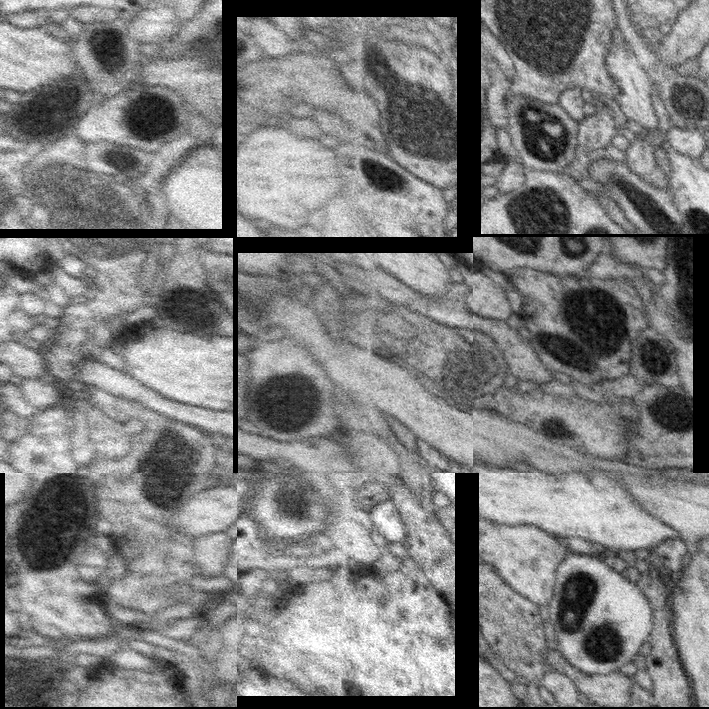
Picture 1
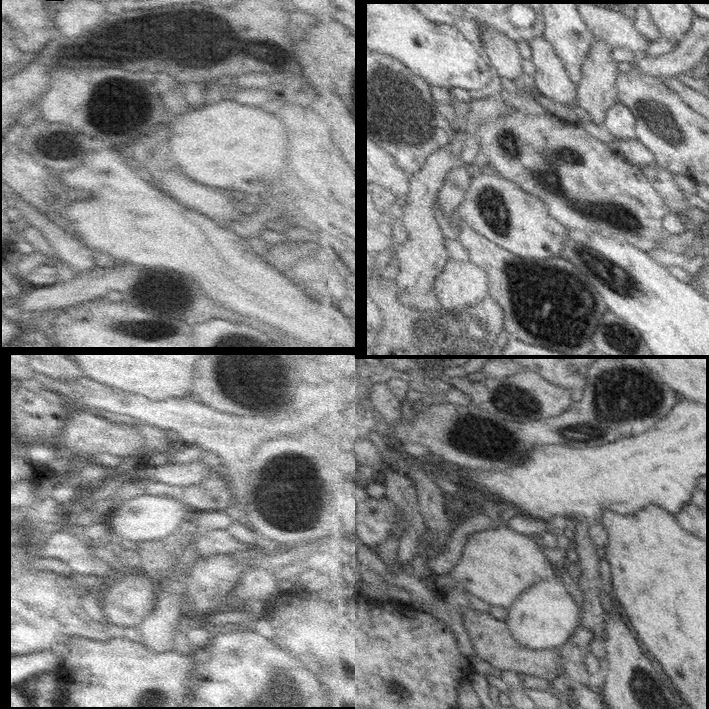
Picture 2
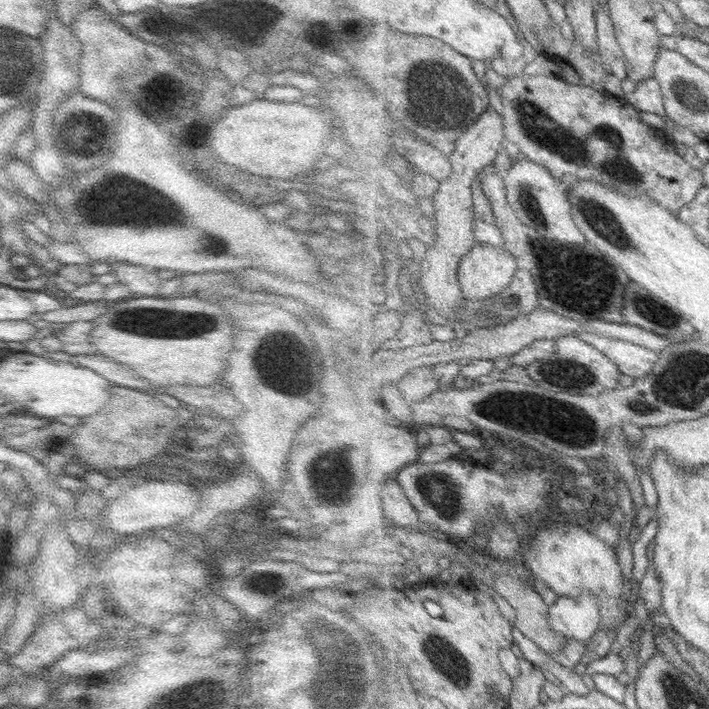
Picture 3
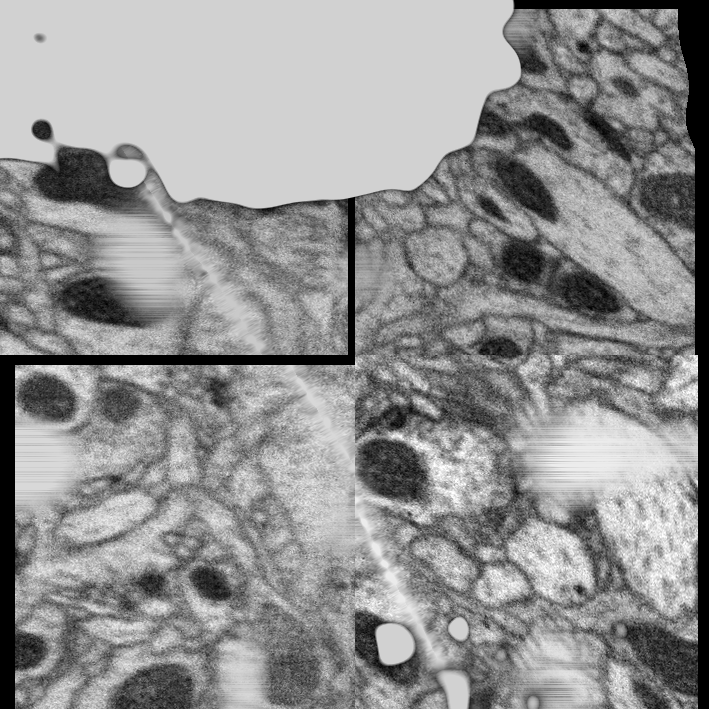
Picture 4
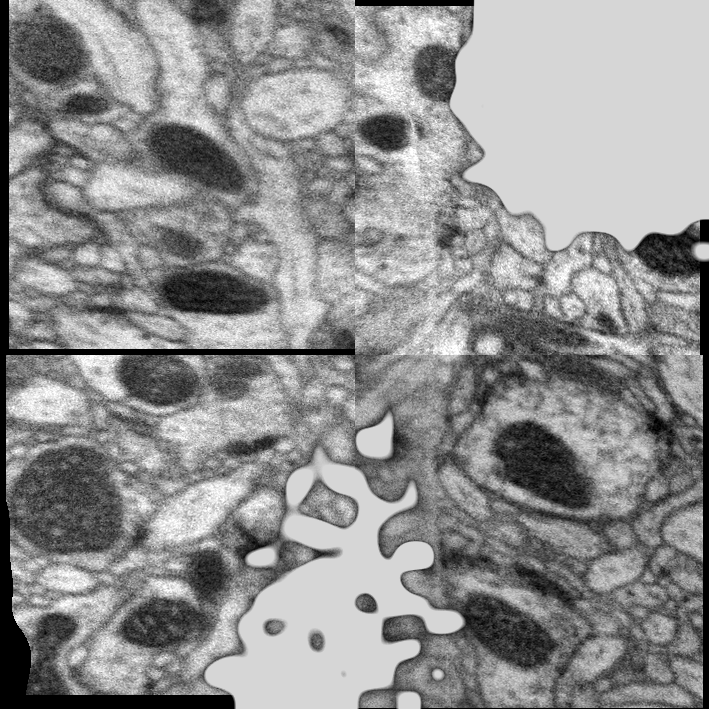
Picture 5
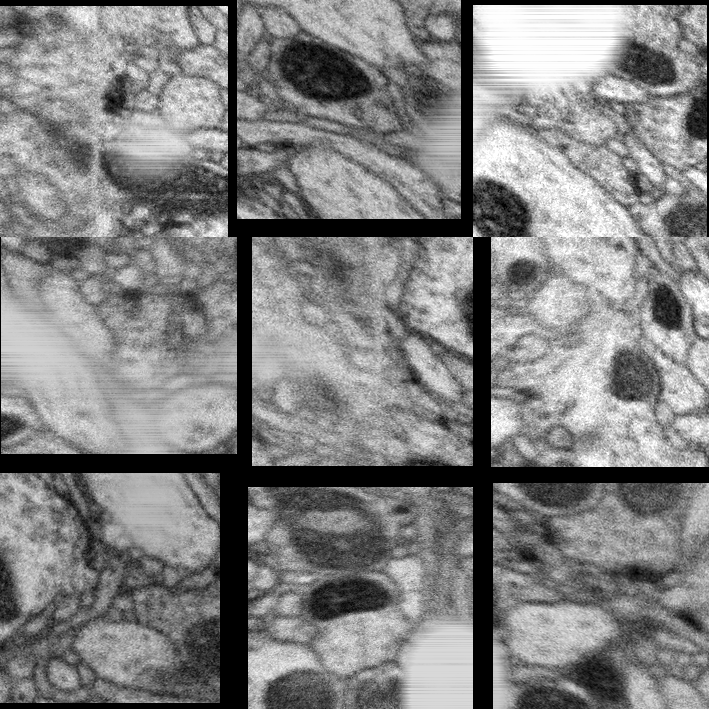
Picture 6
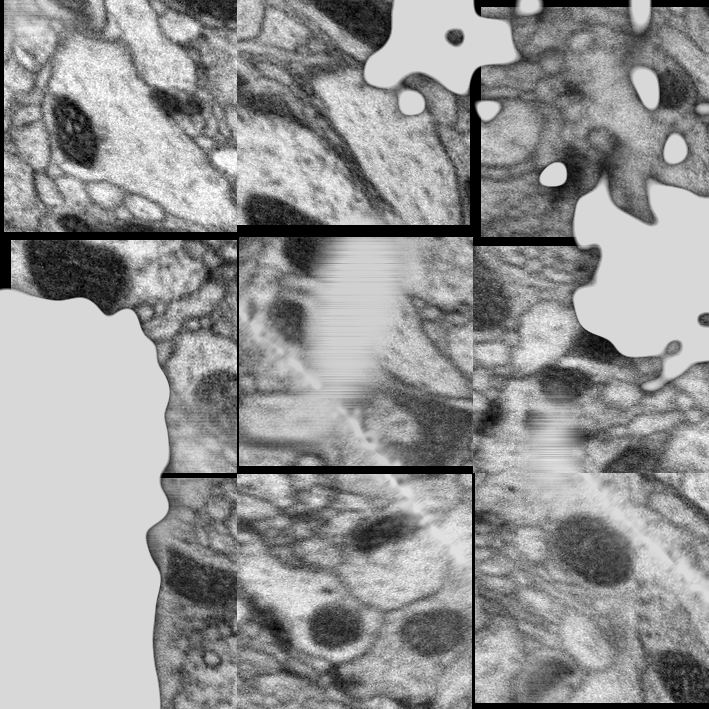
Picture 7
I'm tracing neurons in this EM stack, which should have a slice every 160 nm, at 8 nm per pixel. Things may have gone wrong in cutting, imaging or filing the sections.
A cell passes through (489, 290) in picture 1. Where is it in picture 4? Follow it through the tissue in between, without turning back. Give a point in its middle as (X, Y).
(438, 253)

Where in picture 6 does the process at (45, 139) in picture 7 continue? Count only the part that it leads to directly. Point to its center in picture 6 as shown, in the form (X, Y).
(705, 430)

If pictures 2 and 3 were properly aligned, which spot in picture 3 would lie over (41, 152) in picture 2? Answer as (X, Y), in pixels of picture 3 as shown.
(85, 149)

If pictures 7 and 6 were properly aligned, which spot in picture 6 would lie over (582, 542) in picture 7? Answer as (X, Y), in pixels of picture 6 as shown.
(317, 381)

